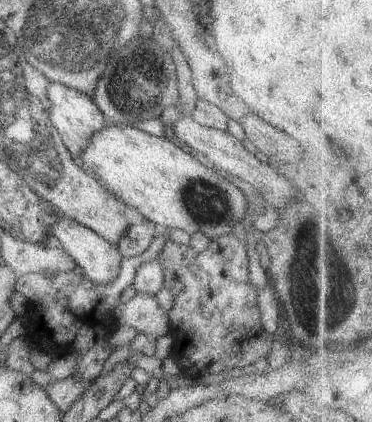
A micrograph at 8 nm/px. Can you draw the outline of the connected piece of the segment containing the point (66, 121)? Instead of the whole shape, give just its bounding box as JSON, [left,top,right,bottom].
[45,81,107,159]

